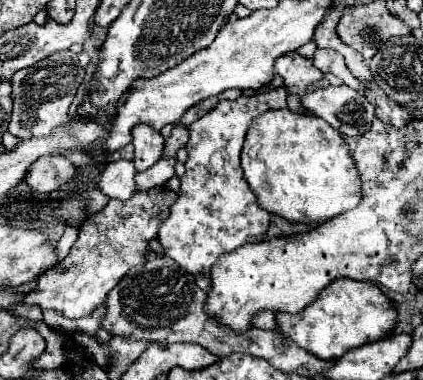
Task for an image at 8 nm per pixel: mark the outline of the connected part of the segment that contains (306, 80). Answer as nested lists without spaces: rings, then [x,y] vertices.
[[[296,51],[290,55],[278,57],[274,63],[274,69],[284,79],[288,95],[304,97],[316,81],[324,79],[324,73],[312,65],[312,59],[306,59]]]

